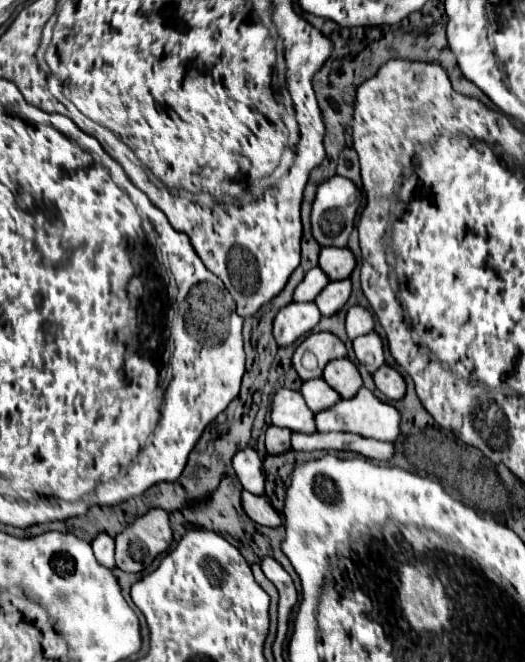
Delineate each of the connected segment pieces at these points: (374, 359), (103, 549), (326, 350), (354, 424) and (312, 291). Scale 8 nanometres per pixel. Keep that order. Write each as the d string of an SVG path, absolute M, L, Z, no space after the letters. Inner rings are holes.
M377 332L355 338L353 350L357 354L357 360L365 364L369 372L375 372L385 364L385 342Z
M99 534L99 536L91 542L91 546L93 546L95 558L97 558L97 562L99 562L101 566L105 566L105 568L113 568L113 566L115 566L115 560L113 560L115 542L113 542L111 536Z
M319 332L319 334L309 334L301 344L299 348L295 350L293 354L293 368L297 370L297 374L303 378L303 380L311 380L311 378L321 378L323 374L323 368L327 362L335 360L335 358L345 358L347 356L347 348L345 344L331 332ZM305 352L313 352L319 360L319 366L317 370L305 370L305 366L301 364L301 358Z
M361 388L355 398L341 400L339 404L335 404L335 408L329 408L327 412L315 414L315 424L317 424L319 432L341 430L341 432L355 432L355 434L361 434L361 436L367 436L367 438L375 438L375 440L395 442L397 438L401 438L403 418L401 418L401 412L395 406L383 402L371 390Z
M317 266L313 270L309 270L303 278L303 282L297 286L295 294L293 294L293 300L295 302L307 302L307 300L313 300L325 286L329 284L329 276Z

